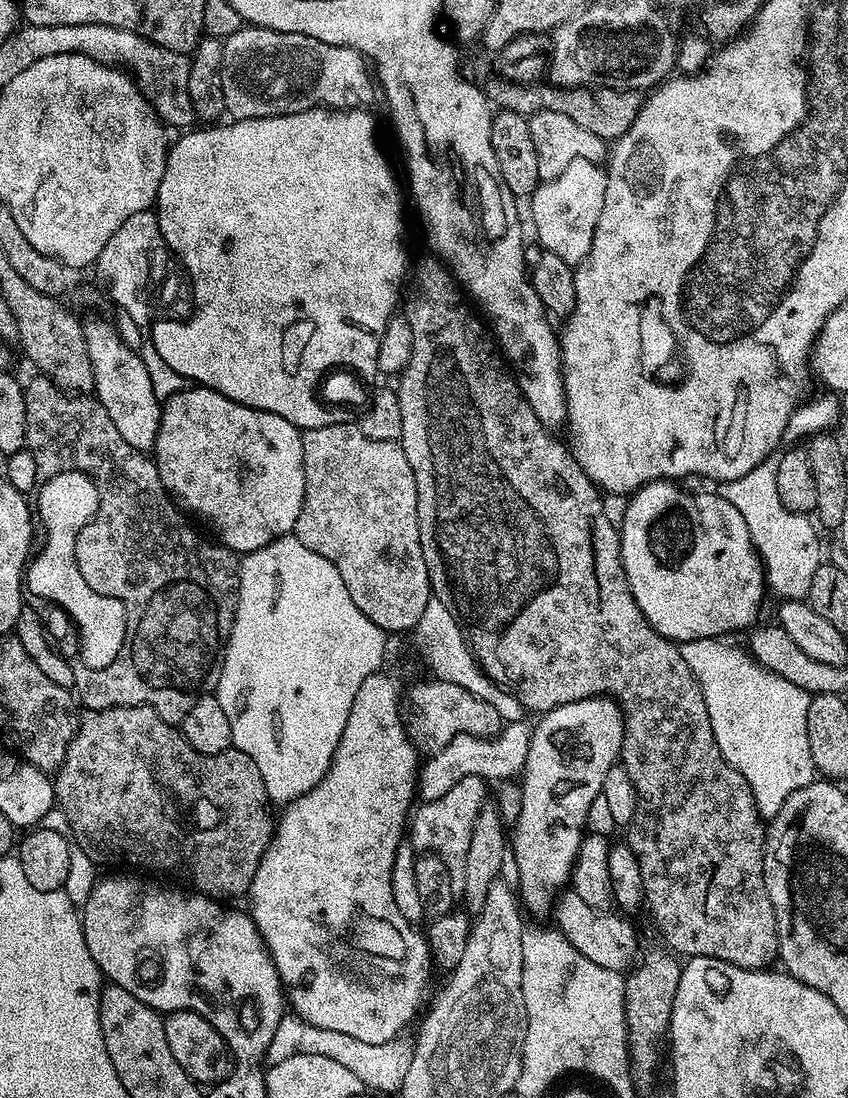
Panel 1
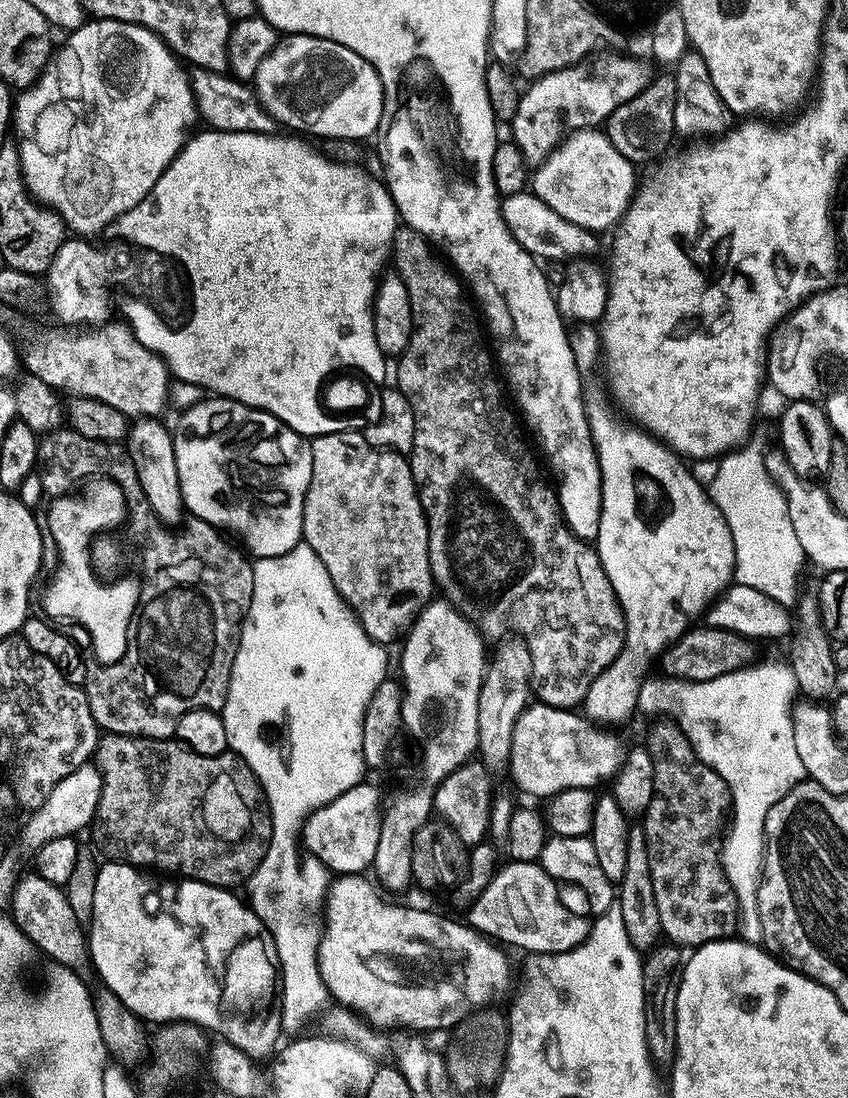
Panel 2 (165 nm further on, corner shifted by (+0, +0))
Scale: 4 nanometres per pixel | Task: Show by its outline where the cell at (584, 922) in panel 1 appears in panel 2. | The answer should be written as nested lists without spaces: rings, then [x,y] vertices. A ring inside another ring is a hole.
[[[512,860],[497,871],[486,890],[482,890],[475,903],[467,909],[467,923],[477,932],[495,938],[501,945],[525,948],[523,951],[528,954],[574,950],[587,939],[590,920],[587,920],[587,915],[571,912],[564,905],[559,890],[557,881],[546,874],[539,863]]]

